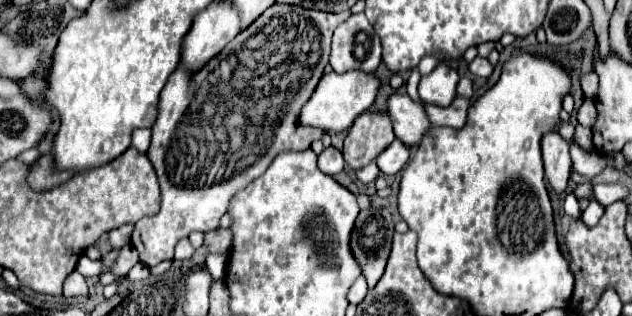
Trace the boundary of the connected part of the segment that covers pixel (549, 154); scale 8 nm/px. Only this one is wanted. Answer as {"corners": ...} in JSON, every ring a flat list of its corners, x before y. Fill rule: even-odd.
{"corners":[[558,131,546,133,542,137,542,157,550,187,556,193,564,193,570,179,570,155,568,155,568,143,560,137]]}

